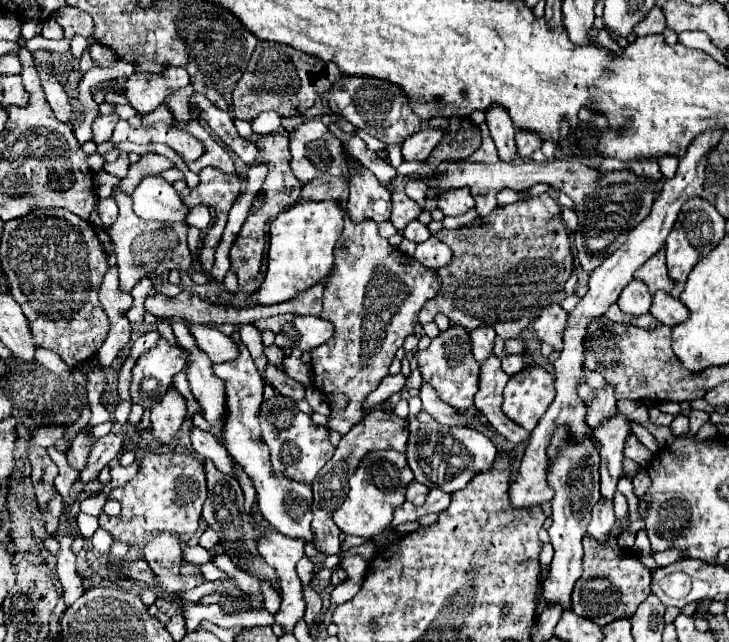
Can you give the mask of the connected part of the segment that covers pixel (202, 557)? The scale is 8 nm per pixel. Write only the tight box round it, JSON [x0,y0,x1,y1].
[182,545,210,565]

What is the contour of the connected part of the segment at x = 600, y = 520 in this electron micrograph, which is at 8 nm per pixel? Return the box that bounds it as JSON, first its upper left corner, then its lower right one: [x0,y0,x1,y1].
[588,499,616,543]

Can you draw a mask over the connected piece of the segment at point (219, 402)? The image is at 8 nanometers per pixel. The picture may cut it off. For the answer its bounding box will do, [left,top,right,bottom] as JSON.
[170,321,224,439]

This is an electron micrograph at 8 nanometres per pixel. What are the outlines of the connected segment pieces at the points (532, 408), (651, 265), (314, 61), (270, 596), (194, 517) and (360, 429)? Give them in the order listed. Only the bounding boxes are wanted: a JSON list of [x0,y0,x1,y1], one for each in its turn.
[[502,367,554,431],[634,247,674,295],[232,41,342,121],[260,583,280,615],[100,453,208,545],[312,407,408,555]]

